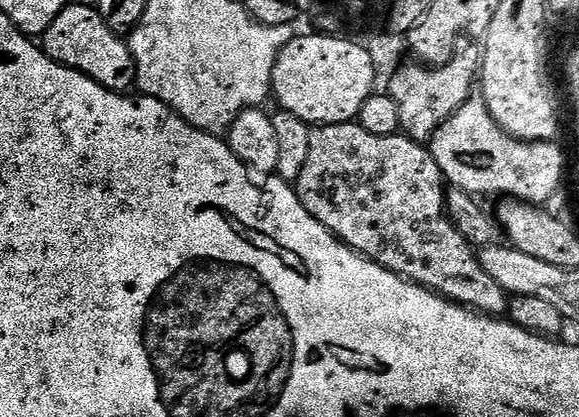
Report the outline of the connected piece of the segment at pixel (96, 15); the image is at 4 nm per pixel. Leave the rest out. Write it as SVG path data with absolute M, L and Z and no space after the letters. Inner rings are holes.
M70 2L44 31L42 47L50 58L94 78L112 92L127 93L136 83L136 63L129 41L104 21L99 7Z

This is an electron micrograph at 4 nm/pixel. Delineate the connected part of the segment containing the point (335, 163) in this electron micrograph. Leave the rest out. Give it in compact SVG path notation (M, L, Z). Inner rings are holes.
M360 122L321 124L312 128L310 151L306 154L306 166L302 166L302 174L295 180L294 187L300 196L302 206L306 206L306 210L310 210L310 214L314 214L314 218L318 218L318 222L322 222L322 226L329 228L343 244L350 245L354 251L359 252L362 256L367 256L375 264L380 264L383 268L389 268L391 272L397 272L405 280L422 284L437 295L445 296L448 300L462 304L473 311L495 316L503 315L507 311L509 301L507 293L498 286L498 282L495 282L490 274L486 274L482 270L472 245L450 222L448 210L444 206L444 193L446 191L444 175L438 166L438 162L434 162L431 151L421 141L412 140L409 136L403 134L379 136L372 132L371 127L364 125L363 128Z

